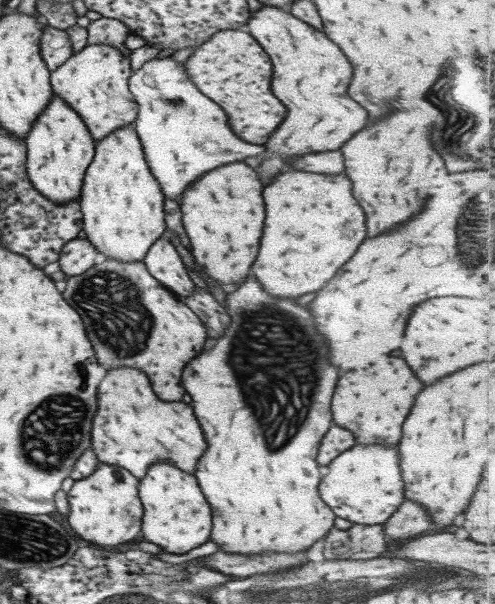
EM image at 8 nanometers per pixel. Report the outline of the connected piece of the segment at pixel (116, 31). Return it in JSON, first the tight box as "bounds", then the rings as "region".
{"bounds":[85,17,131,56],"region":[[[101,17],[96,21],[89,21],[85,30],[88,44],[110,44],[127,56],[131,53],[131,50],[123,45],[129,29],[122,22]]]}

